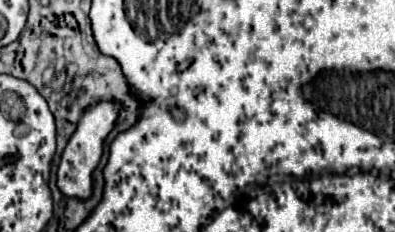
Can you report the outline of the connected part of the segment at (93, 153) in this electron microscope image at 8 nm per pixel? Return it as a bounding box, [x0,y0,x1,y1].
[57,102,117,198]

